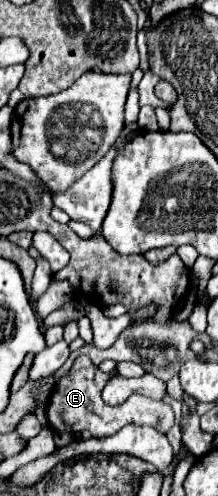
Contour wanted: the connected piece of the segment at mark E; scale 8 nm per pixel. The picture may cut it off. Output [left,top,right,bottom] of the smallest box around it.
[49,356,175,438]

